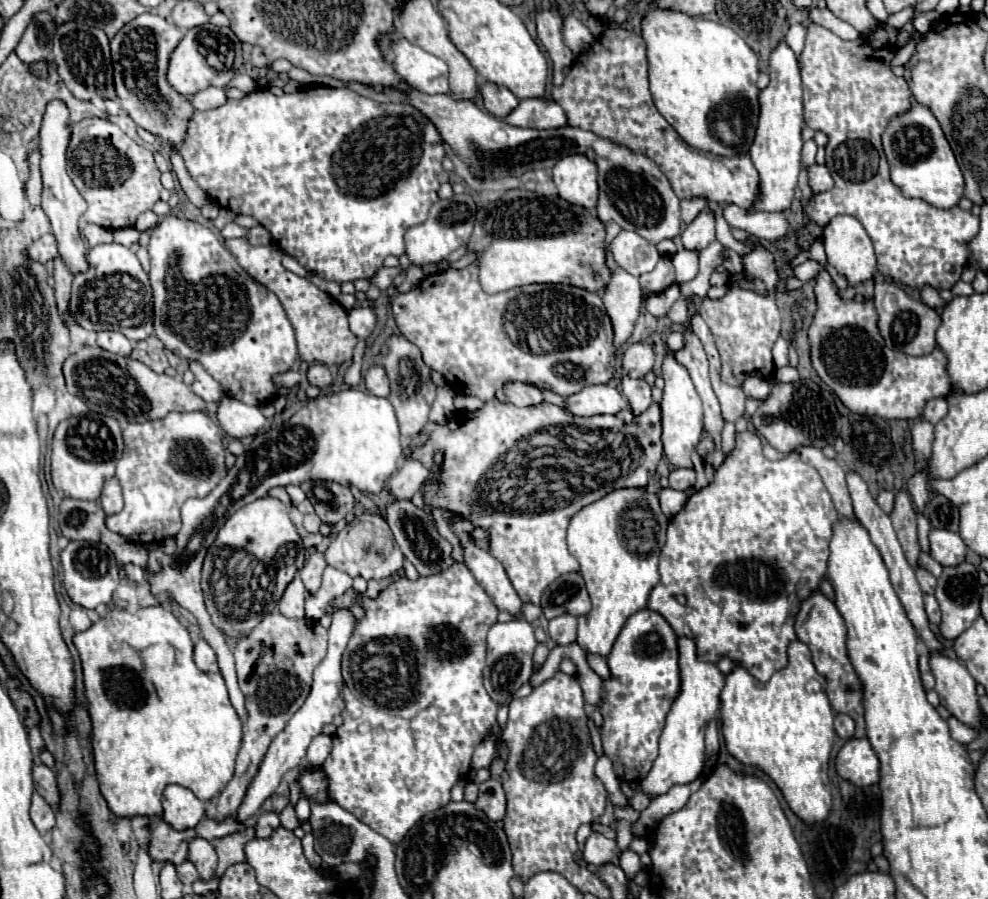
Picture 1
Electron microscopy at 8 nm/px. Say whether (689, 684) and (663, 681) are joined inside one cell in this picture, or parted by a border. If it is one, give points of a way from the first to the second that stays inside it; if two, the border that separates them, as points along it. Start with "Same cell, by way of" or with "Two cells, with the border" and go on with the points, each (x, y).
Two cells, with the border (654, 760), (656, 760), (659, 754), (659, 739), (665, 726), (668, 710), (676, 699), (680, 687), (677, 637)

